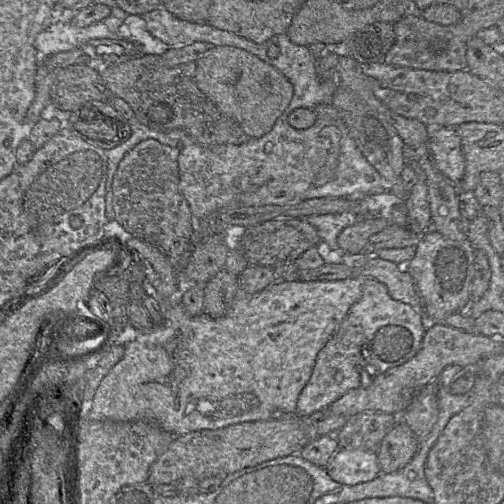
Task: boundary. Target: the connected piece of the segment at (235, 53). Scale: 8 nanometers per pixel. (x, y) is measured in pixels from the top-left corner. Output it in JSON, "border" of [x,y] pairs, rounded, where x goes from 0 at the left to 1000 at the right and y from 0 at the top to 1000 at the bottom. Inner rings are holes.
{"border":[[[425,93],[389,123],[393,175],[442,228],[472,244],[496,274],[516,274],[536,262],[581,194],[581,169],[552,137],[482,97]]]}

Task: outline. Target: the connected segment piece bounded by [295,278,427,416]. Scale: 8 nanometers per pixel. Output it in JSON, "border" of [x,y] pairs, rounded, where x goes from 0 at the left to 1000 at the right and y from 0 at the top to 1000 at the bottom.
{"border":[[[740,552],[720,554],[714,593],[696,607],[665,661],[629,702],[617,748],[591,788],[585,819],[611,825],[649,810],[690,776],[726,768],[746,746],[808,718],[833,692],[845,649],[847,635],[829,613],[782,595],[756,560]]]}

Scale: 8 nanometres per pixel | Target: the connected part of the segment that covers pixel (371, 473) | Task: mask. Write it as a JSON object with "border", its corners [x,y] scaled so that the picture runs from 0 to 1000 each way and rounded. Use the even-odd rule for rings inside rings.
{"border":[[[673,889],[647,923],[667,956],[700,962],[740,952],[754,937],[748,897]]]}

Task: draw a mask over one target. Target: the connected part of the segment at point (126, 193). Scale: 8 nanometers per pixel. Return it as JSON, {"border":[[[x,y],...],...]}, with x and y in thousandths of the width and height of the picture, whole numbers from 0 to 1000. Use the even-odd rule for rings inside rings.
{"border":[[[304,276],[268,288],[228,341],[222,407],[226,433],[258,468],[313,490],[361,538],[381,500],[379,470],[389,440],[355,379],[353,308],[353,296]]]}

